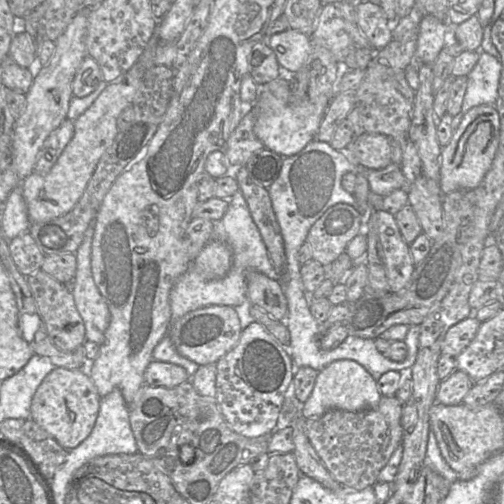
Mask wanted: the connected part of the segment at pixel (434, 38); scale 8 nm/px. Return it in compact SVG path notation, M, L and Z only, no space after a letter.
M425 15L419 26L416 62L432 65L450 39L451 32L446 24L435 16Z

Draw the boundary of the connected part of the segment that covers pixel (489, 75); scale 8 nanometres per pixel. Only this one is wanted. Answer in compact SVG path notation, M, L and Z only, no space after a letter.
M481 51L478 62L467 75L467 88L461 111L453 116L453 132L458 128L464 114L472 107L495 105L502 71L502 63L493 55Z

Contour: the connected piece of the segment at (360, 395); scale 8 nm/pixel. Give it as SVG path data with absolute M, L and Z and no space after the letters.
M337 360L318 372L311 395L304 404L300 404L300 411L306 419L314 419L333 409L351 412L370 410L377 407L381 397L377 381L362 365L353 360Z

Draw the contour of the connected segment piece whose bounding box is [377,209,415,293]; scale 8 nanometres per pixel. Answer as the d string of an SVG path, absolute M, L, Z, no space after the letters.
M383 209L377 210L377 213L386 276L390 292L397 293L407 286L415 268L410 253L410 244L402 237L392 214Z

